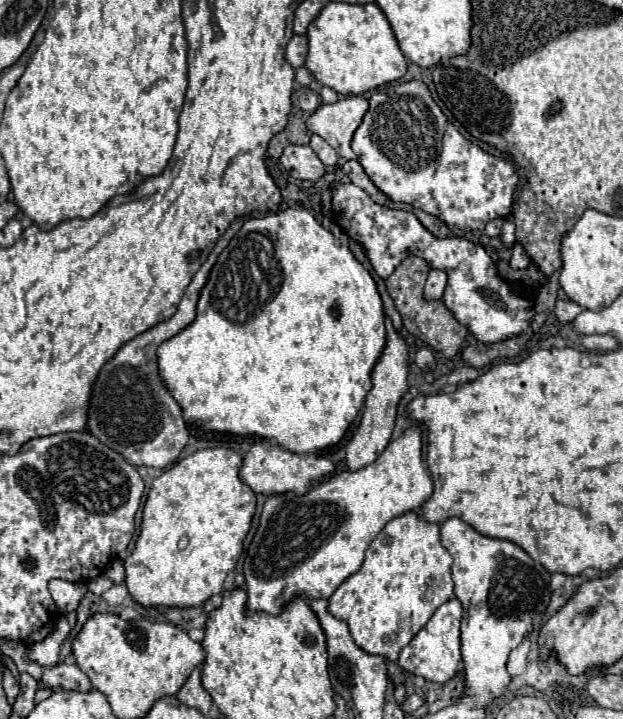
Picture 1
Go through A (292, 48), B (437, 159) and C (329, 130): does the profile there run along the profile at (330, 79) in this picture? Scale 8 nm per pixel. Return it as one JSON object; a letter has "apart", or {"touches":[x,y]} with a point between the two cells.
{"A":{"touches":[307,48]},"B":{"touches":[389,82]},"C":{"touches":[352,95]}}

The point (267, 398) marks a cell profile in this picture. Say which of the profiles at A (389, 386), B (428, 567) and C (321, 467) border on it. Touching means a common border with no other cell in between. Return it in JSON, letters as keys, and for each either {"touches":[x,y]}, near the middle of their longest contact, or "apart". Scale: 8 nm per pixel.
{"A":{"touches":[375,363]},"B":"apart","C":{"touches":[289,449]}}

